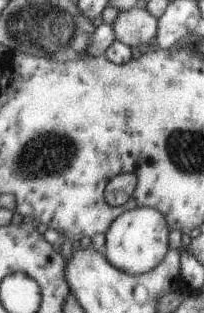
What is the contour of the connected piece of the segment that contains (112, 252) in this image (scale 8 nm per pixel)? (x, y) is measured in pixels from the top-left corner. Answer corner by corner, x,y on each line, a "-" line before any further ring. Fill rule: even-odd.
149,206
136,207
119,215
117,221
105,232
107,259
115,269
127,275
146,274
165,261
167,253
166,216

